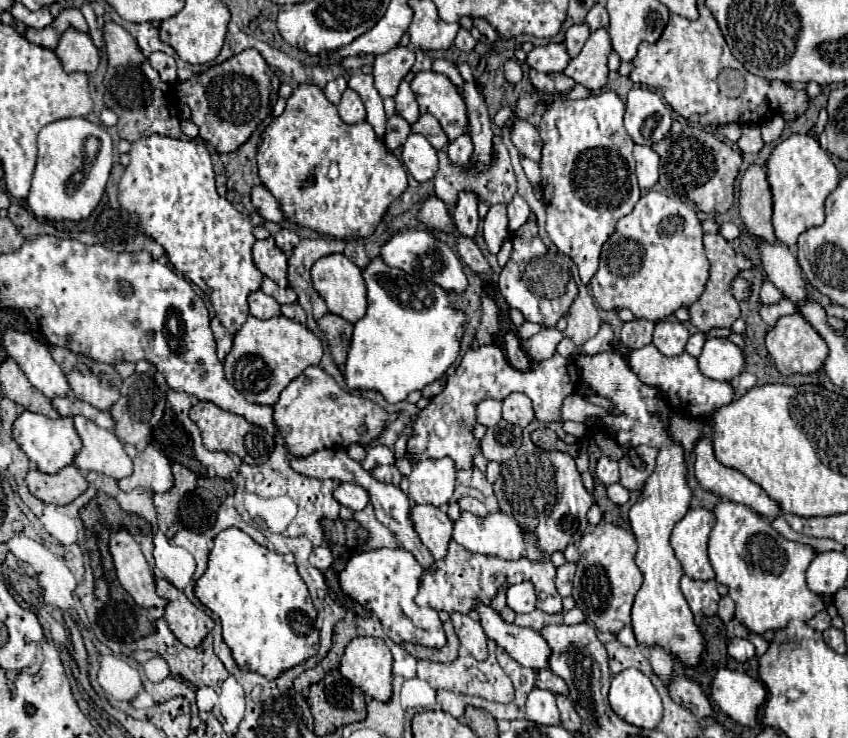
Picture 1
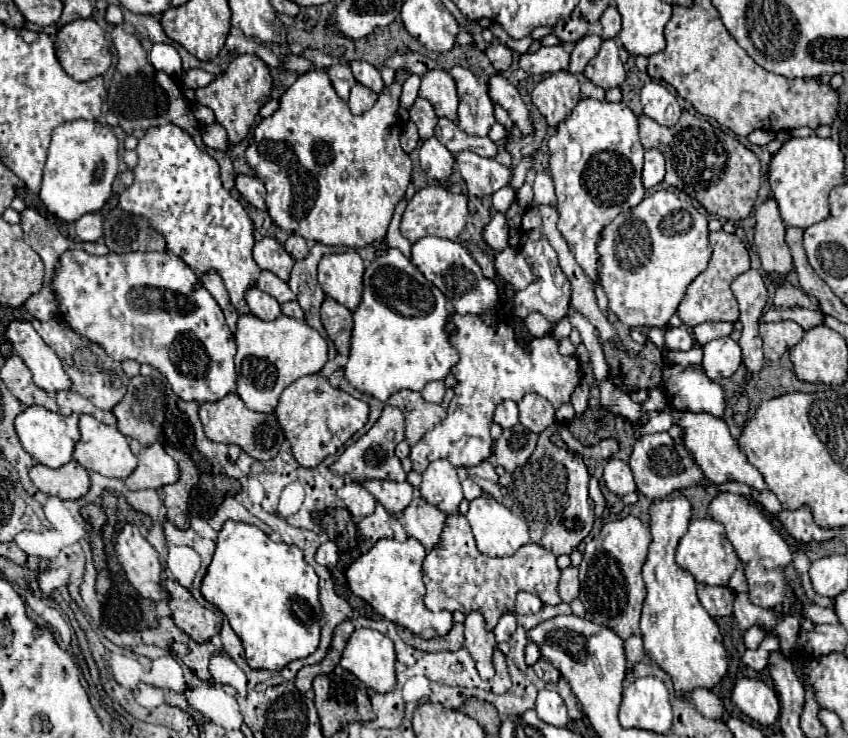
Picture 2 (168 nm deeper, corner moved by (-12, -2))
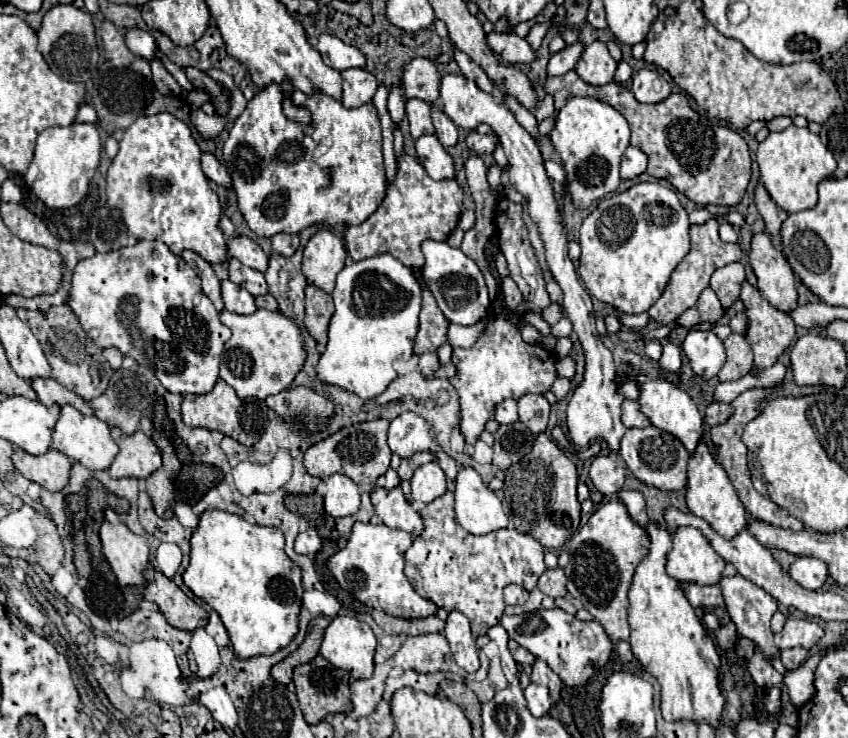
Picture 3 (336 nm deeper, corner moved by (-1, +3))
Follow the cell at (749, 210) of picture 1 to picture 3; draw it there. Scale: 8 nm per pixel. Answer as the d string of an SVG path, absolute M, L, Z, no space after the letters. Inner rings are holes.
M768 233L752 237L750 265L758 277L758 289L764 299L782 313L790 313L798 307L796 279L784 253L772 245Z

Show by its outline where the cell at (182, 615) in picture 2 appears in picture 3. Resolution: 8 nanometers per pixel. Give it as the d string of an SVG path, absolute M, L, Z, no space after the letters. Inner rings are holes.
M148 567L144 571L146 587L144 597L148 601L158 603L166 621L176 629L194 631L198 627L206 627L208 613L198 603L194 603L172 579L160 575L160 571Z

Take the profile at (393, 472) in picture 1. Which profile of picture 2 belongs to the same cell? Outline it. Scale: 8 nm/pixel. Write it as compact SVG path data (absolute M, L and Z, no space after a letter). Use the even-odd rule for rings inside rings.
M385 406L381 418L373 424L373 428L361 436L355 444L351 444L341 456L339 460L331 466L333 472L337 474L351 474L357 482L369 480L369 478L379 478L379 480L395 480L395 482L405 482L407 474L401 468L399 458L393 454L395 446L403 440L403 414L399 408L395 406Z

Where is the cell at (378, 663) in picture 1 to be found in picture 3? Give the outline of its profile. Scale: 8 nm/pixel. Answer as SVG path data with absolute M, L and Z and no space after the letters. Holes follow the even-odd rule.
M338 615L324 629L320 655L326 657L334 667L348 671L354 679L366 679L374 671L374 659L372 659L374 657L374 649L376 649L376 637L374 637L372 629L366 623L362 623L362 621L354 619L354 617Z

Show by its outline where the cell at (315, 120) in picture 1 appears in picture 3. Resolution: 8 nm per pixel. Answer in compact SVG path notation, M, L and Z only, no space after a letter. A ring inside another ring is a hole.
M282 83L282 85L268 85L262 91L258 91L254 95L252 101L248 101L246 109L242 111L242 115L234 121L234 127L230 129L230 137L224 143L224 163L228 167L230 179L232 179L232 189L236 193L236 205L242 213L242 217L246 219L248 227L258 235L258 237L272 237L280 231L286 233L300 233L302 229L314 225L314 223L328 223L328 225L360 225L362 221L366 221L376 207L382 203L384 195L386 195L386 171L382 165L382 135L380 135L380 119L376 115L376 109L372 103L362 105L358 109L346 109L340 101L322 95L322 93L314 93L314 95L304 95L302 91L294 91L290 87L290 83ZM282 91L290 91L290 97L294 99L296 105L306 105L312 113L312 125L298 125L294 121L288 121L282 113Z

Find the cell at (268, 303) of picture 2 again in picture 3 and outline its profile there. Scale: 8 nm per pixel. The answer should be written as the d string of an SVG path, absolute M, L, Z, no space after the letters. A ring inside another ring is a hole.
M230 279L222 281L222 301L224 301L224 309L230 313L250 315L256 311L254 297L246 289L234 285Z

